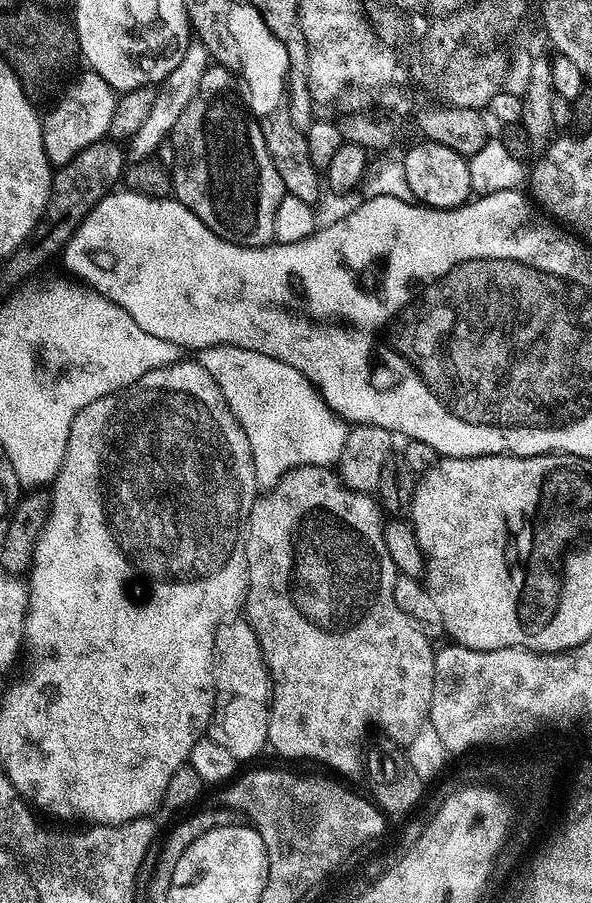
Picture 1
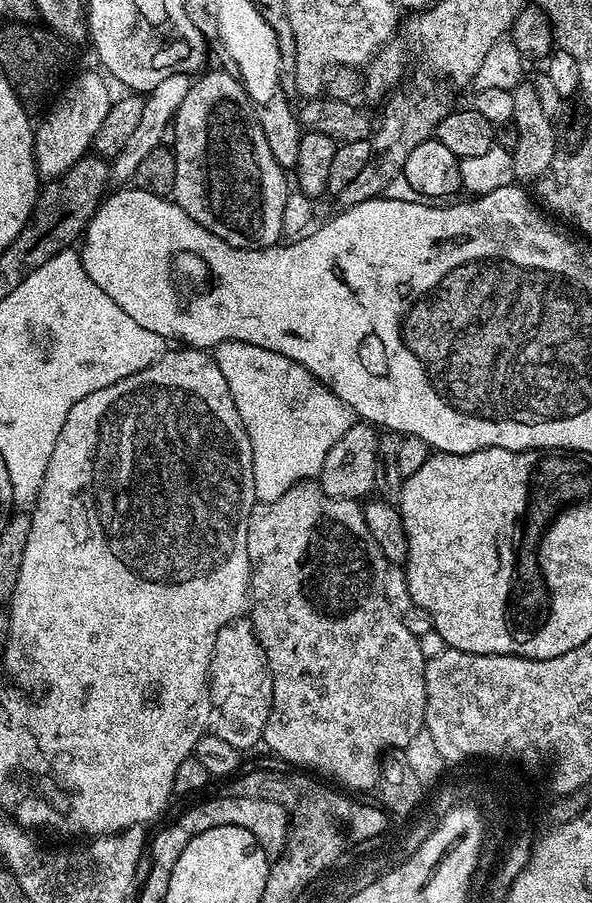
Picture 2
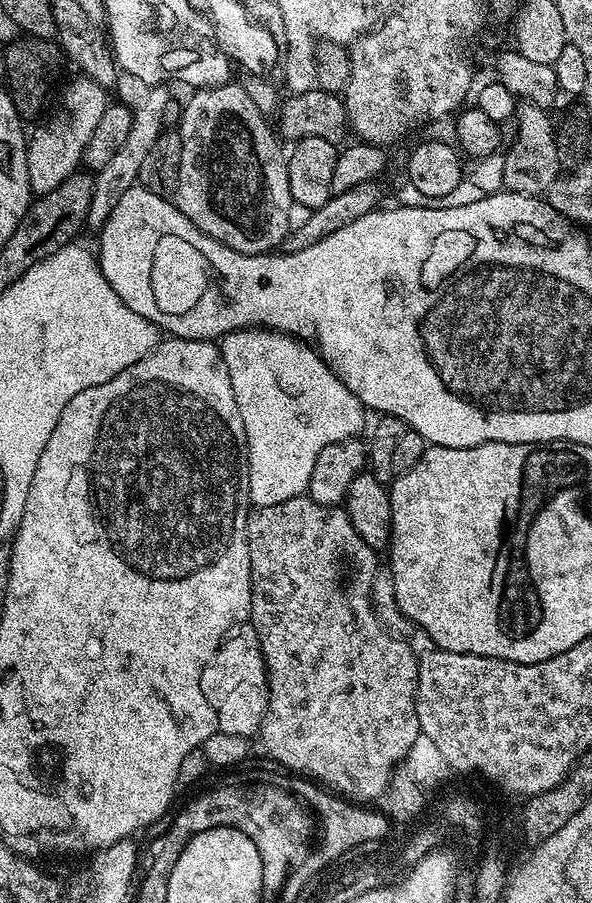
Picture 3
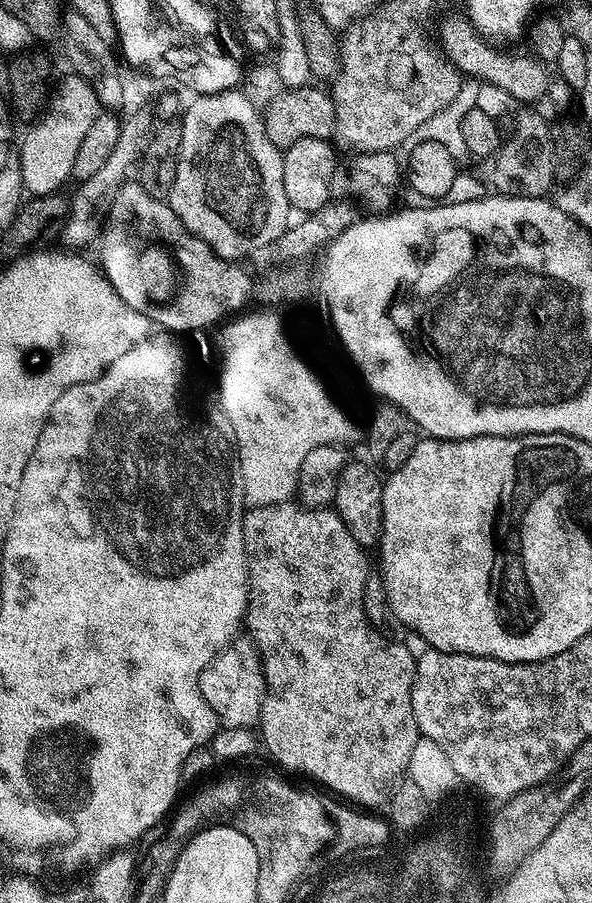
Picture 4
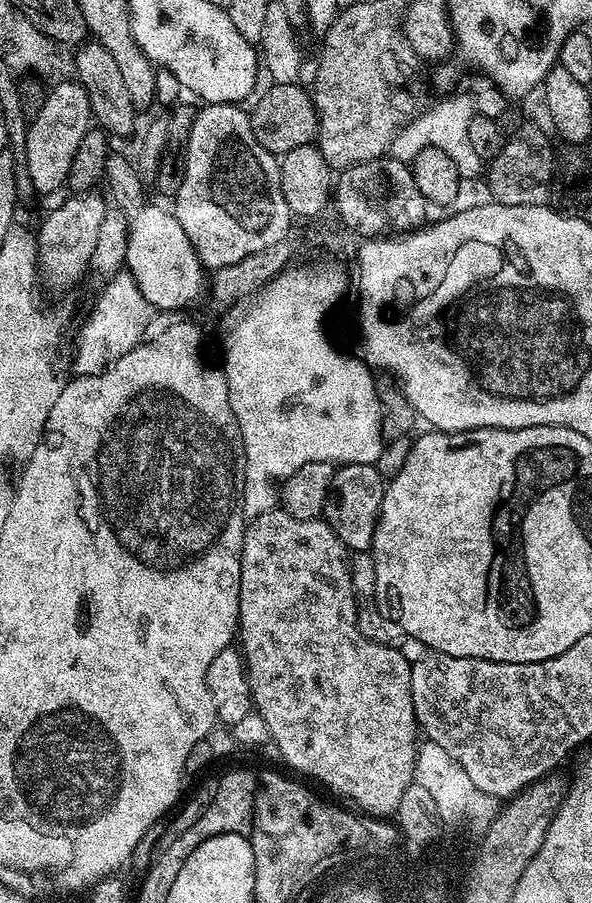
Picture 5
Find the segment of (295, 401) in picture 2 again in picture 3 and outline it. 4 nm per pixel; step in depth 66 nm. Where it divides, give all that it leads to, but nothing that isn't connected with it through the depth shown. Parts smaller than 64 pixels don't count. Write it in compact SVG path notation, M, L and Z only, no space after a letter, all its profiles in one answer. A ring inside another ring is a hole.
M259 326L241 328L223 337L218 347L224 355L224 366L232 383L232 397L244 423L248 499L256 508L278 506L278 502L286 502L307 489L316 455L323 447L351 440L357 435L356 431L364 424L366 409L307 343L281 332Z

